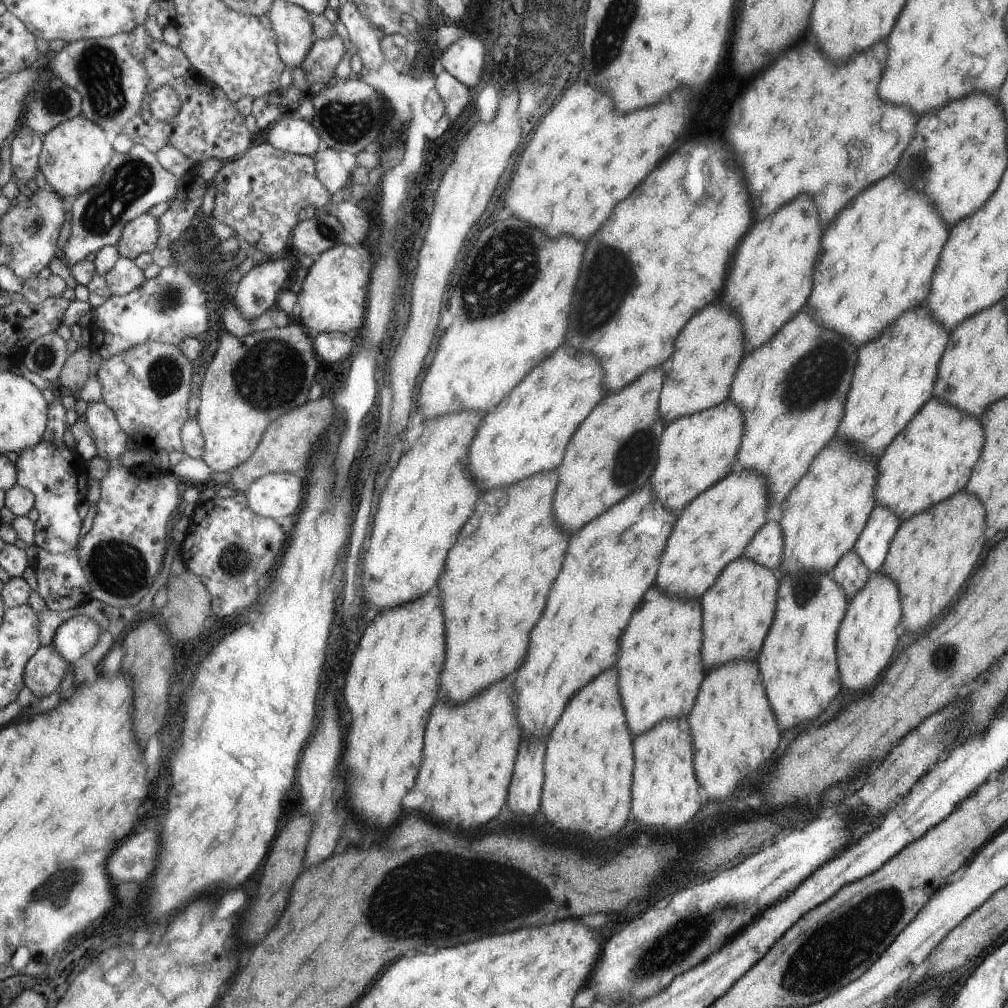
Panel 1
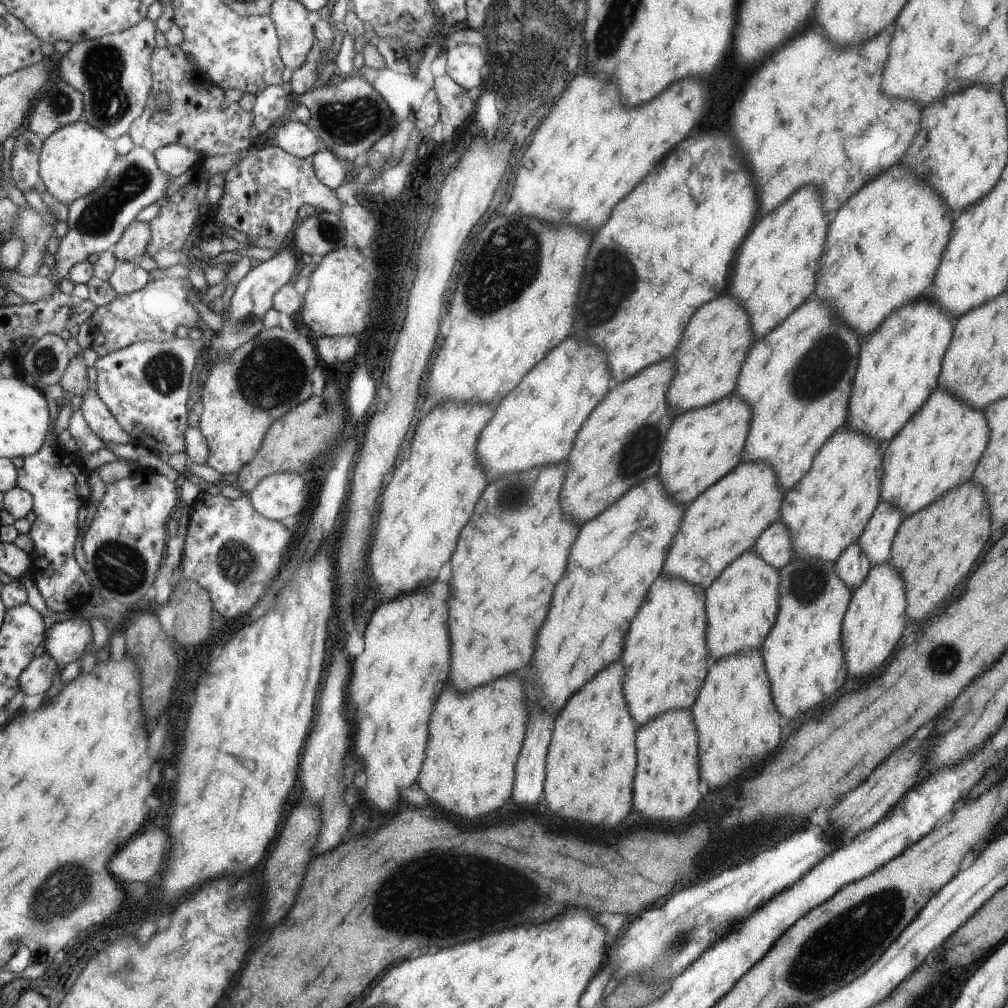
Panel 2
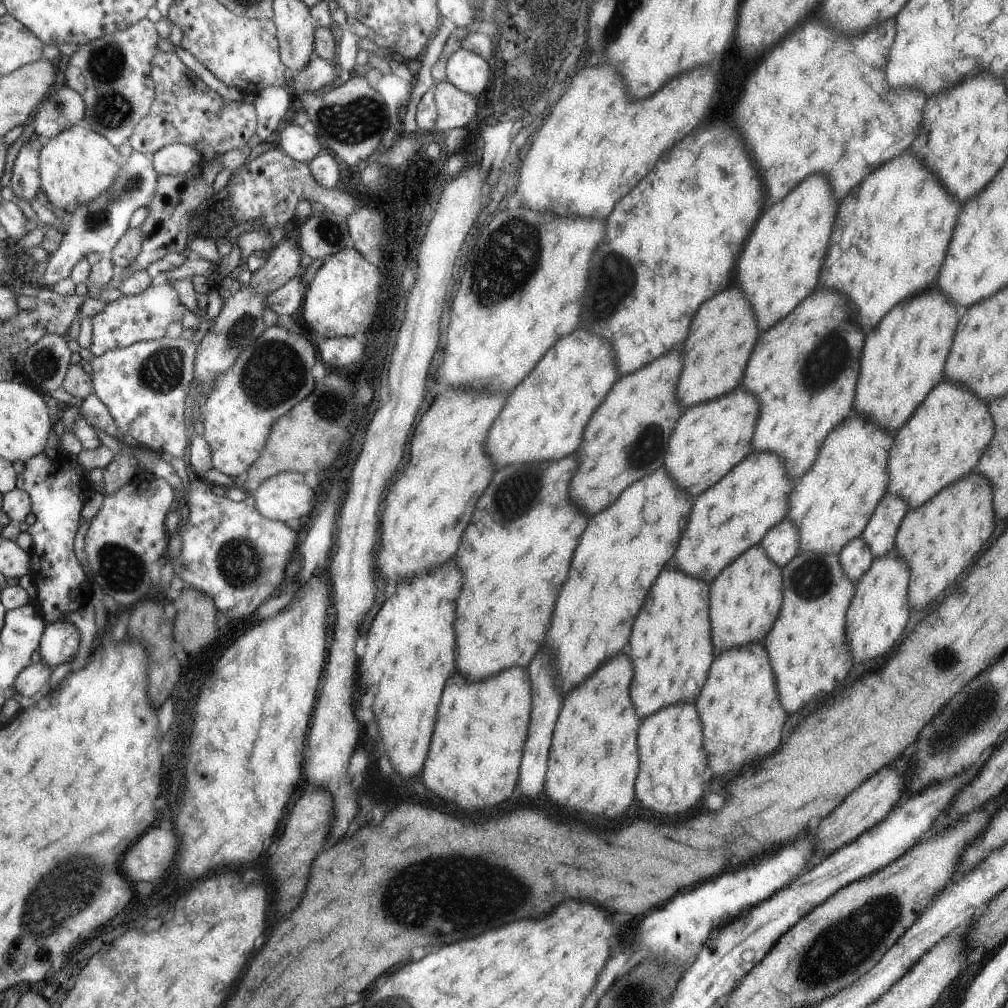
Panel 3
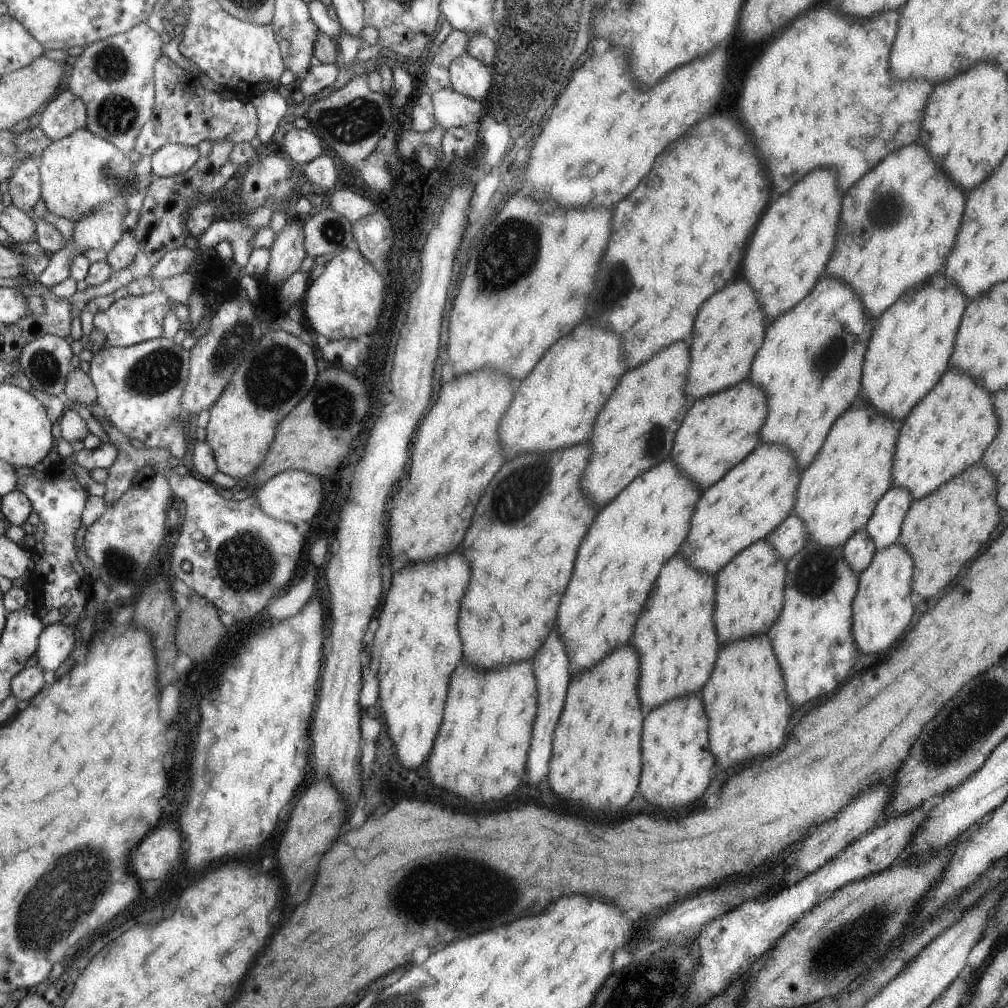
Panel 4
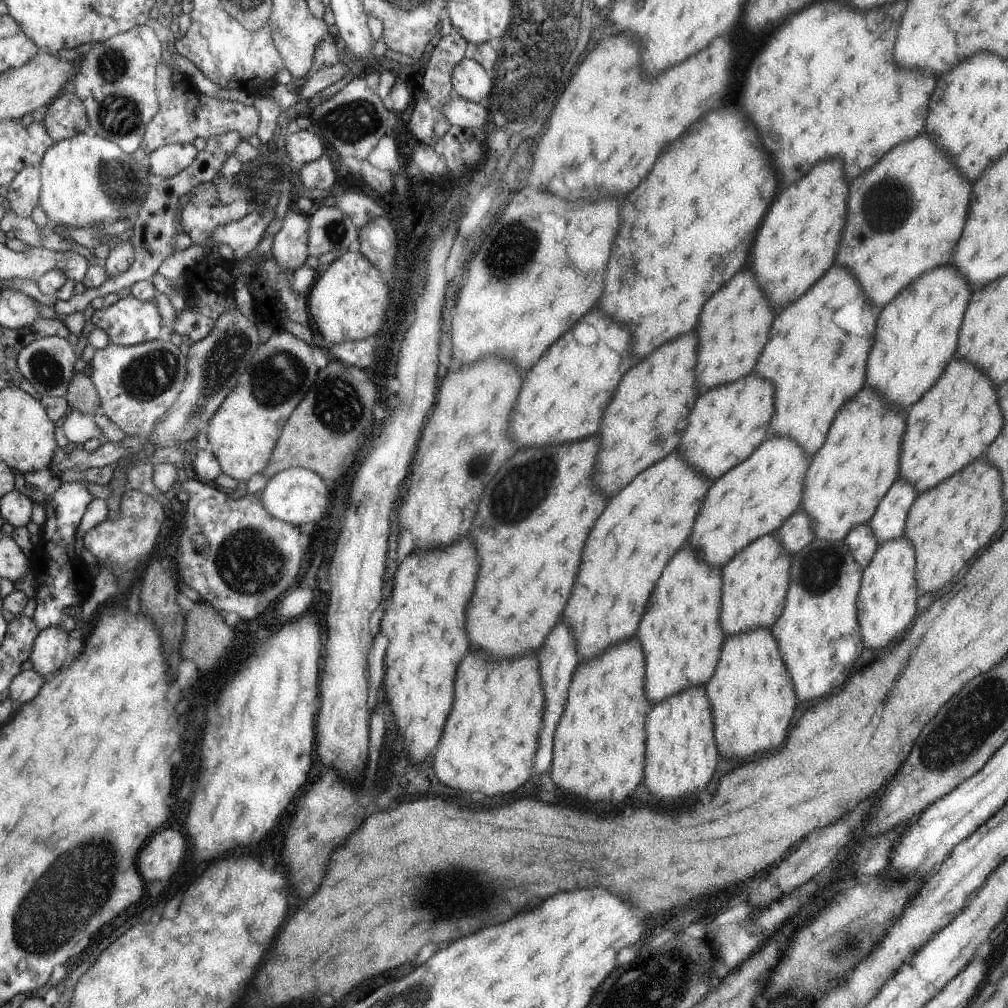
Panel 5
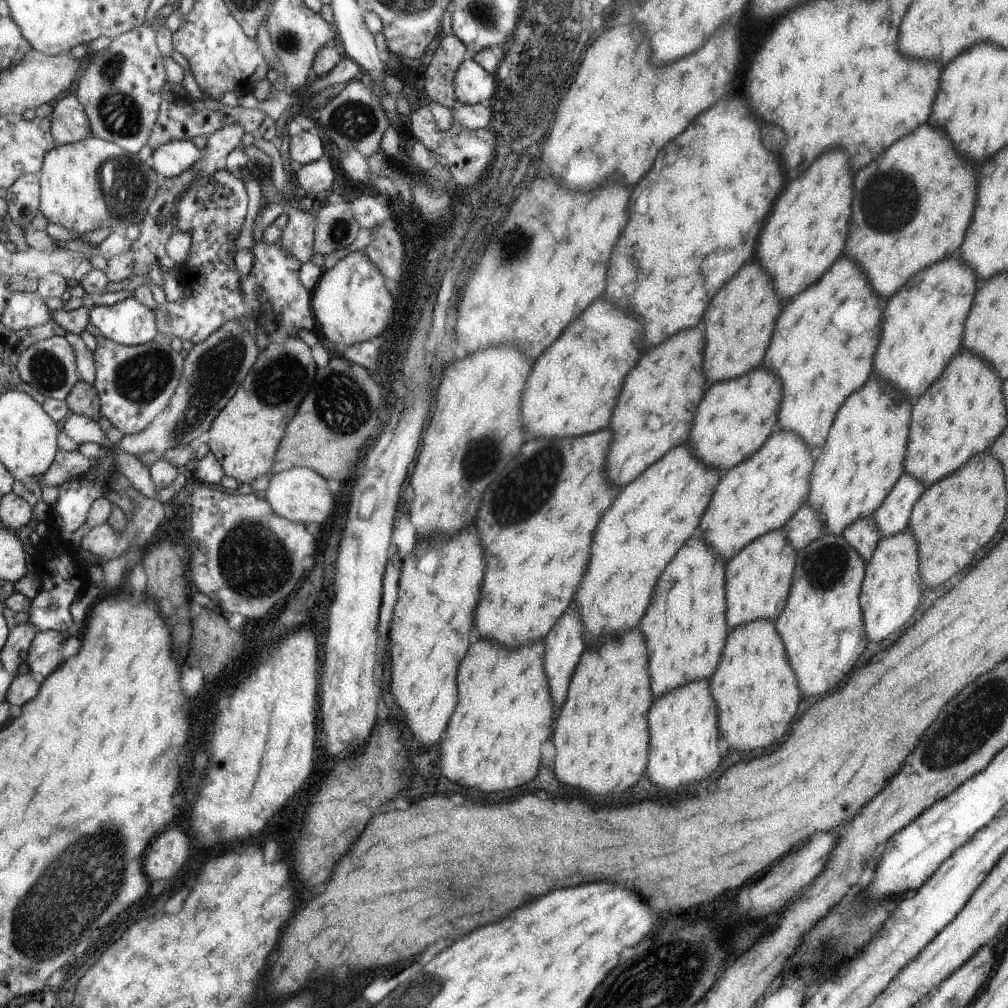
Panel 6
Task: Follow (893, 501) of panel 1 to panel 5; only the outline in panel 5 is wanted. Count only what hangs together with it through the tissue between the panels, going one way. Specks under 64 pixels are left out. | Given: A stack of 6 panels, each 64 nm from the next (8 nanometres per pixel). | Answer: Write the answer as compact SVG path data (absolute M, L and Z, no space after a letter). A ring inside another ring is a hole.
M951 360L947 372L939 378L939 384L935 384L923 400L917 400L911 406L907 444L903 444L899 456L899 468L903 466L903 474L899 472L899 477L911 480L921 492L933 488L937 482L981 456L1003 426L995 390L997 388L969 362Z

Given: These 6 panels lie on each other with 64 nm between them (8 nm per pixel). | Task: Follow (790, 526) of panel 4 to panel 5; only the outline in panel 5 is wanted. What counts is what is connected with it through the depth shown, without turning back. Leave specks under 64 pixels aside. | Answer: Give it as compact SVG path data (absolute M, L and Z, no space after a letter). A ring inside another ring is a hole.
M798 508L785 522L774 532L776 539L782 544L783 551L790 556L809 544L814 536L809 515Z

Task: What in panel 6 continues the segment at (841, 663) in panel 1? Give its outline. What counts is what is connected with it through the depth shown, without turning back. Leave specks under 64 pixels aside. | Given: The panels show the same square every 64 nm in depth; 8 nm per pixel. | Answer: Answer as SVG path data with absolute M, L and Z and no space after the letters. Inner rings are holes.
M909 528L880 537L875 550L866 562L861 596L859 596L864 630L867 636L871 636L871 642L883 640L911 618L921 596L921 581L918 542L909 532Z

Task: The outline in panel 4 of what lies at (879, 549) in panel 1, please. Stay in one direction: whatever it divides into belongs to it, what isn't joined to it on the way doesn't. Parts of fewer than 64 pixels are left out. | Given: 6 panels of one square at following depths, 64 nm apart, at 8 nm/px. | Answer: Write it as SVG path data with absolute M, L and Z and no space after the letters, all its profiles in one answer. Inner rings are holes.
M890 487L885 495L878 500L865 530L877 549L888 547L895 543L901 532L902 522L909 508L907 490Z

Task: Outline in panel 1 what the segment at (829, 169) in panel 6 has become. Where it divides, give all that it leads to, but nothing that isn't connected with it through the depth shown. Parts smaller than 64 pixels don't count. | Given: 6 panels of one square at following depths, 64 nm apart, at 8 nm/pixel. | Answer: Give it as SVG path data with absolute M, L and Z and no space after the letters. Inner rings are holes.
M807 194L795 196L791 204L767 216L767 220L755 222L755 228L743 236L735 260L731 260L731 272L727 272L727 288L723 288L723 300L743 316L743 334L747 334L747 346L759 346L775 334L801 307L806 306L807 296L813 290L813 262L819 256L821 226L815 204Z

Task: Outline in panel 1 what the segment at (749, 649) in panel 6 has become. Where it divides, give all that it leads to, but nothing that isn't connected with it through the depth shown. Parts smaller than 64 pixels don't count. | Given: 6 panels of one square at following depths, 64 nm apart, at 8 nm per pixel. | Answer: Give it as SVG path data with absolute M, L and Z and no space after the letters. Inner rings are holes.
M737 659L721 668L711 668L707 680L703 680L699 700L695 700L695 708L691 708L687 720L691 720L695 778L711 800L721 800L731 794L777 748L779 728L765 696L756 660Z

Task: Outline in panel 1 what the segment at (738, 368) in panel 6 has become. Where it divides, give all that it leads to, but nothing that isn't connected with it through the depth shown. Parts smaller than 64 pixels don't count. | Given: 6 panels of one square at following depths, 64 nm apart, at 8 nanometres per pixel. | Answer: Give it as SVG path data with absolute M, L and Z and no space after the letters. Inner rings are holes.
M707 304L707 308L703 308L703 312L697 312L695 320L691 320L691 324L683 328L683 336L679 336L679 344L675 344L675 356L671 356L671 360L665 364L669 366L667 372L671 372L671 376L667 376L667 388L663 388L663 392L660 392L663 394L663 402L659 404L659 410L663 406L660 419L667 424L680 416L696 413L723 402L727 398L727 384L731 386L741 356L743 356L743 336L737 316L723 304Z

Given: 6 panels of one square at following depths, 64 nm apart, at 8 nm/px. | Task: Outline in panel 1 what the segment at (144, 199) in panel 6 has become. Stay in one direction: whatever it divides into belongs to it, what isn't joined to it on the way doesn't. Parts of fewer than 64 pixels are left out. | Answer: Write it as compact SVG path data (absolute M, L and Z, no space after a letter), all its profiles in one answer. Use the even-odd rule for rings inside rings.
M77 116L65 120L44 137L44 146L40 155L40 171L45 176L47 185L61 196L79 197L99 184L99 180L105 174L107 164L111 163L115 156L115 148L111 144L112 136L99 124L89 120L87 116Z

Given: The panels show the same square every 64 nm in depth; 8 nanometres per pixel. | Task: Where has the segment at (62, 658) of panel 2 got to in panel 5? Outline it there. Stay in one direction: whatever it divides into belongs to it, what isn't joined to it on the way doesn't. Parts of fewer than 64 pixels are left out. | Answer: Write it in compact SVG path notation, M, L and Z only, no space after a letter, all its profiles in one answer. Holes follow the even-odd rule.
M61 627L43 629L35 641L30 662L45 677L53 676L67 658L71 634Z

